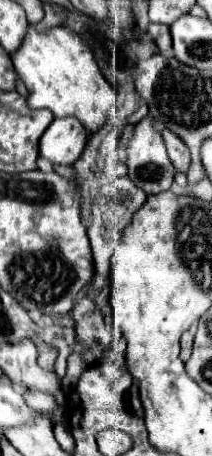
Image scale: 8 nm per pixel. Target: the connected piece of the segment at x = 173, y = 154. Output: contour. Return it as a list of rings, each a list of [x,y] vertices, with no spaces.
[[[162,130],[160,134],[164,138],[164,144],[166,144],[166,150],[168,150],[168,156],[170,156],[174,168],[178,172],[186,172],[190,166],[190,152],[188,152],[186,144],[176,134],[172,134],[170,130]]]

